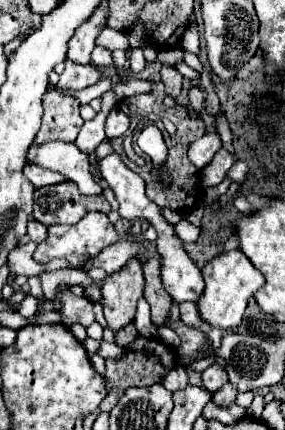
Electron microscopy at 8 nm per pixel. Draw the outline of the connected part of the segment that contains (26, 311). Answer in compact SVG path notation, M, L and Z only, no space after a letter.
M27 295L24 300L20 303L18 313L21 313L23 317L29 317L37 311L38 300L32 295Z

